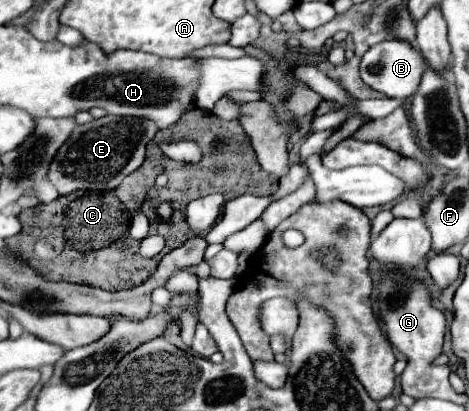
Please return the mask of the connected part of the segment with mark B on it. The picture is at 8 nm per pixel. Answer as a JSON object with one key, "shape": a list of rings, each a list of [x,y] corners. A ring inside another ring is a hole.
{"shape":[[[382,41],[382,43],[370,47],[362,55],[360,77],[366,85],[370,85],[372,89],[384,93],[386,97],[408,99],[416,93],[426,69],[428,69],[428,63],[426,63],[424,55],[412,43],[408,43],[408,41]]]}

